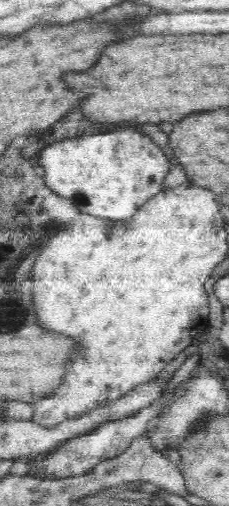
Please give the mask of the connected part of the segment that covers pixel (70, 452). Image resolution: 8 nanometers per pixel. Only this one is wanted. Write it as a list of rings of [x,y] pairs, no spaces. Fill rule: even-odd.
[[[197,352],[186,358],[186,360],[182,362],[180,368],[174,372],[167,391],[159,401],[156,401],[148,408],[139,410],[135,415],[130,415],[119,421],[104,423],[87,435],[77,436],[67,440],[63,445],[57,448],[54,454],[46,456],[42,458],[42,460],[31,460],[28,463],[28,475],[40,480],[67,479],[90,472],[98,462],[119,457],[127,448],[130,448],[133,441],[146,430],[147,424],[158,414],[158,410],[162,408],[162,404],[170,398],[174,386],[176,386],[178,382],[182,382],[190,372],[195,370],[198,364],[200,363],[199,353]]]

